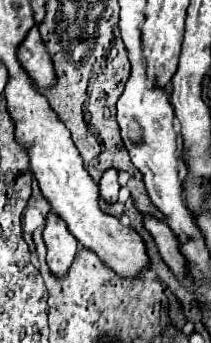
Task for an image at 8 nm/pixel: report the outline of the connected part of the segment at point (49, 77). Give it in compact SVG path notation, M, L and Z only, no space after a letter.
M37 26L29 30L17 54L19 54L21 66L27 70L27 74L31 74L37 88L47 90L55 86L55 70L53 70L51 54L47 54L47 46L43 46L43 38Z

